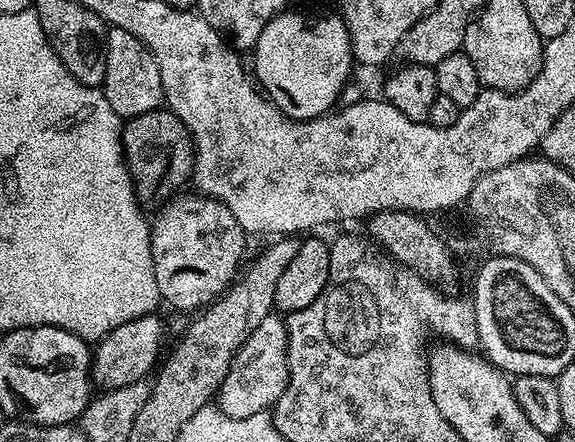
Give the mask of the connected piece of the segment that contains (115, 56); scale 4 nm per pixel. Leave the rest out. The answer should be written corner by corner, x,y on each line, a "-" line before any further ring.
109,27
106,32
106,75
101,89
112,110
119,119
135,118
144,112
159,109
164,102
162,85
160,84
160,68
156,68
156,60
144,43
132,36
132,32
124,32
124,28

